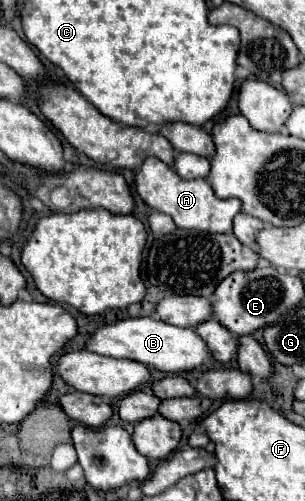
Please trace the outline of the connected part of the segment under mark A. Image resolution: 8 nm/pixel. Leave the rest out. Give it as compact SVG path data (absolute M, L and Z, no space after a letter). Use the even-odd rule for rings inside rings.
M146 158L140 170L136 172L136 190L140 198L154 210L172 216L178 228L212 232L212 234L232 234L232 220L242 210L240 200L228 198L222 200L212 192L212 186L204 178L182 180L176 176L176 170L164 164L158 158Z

